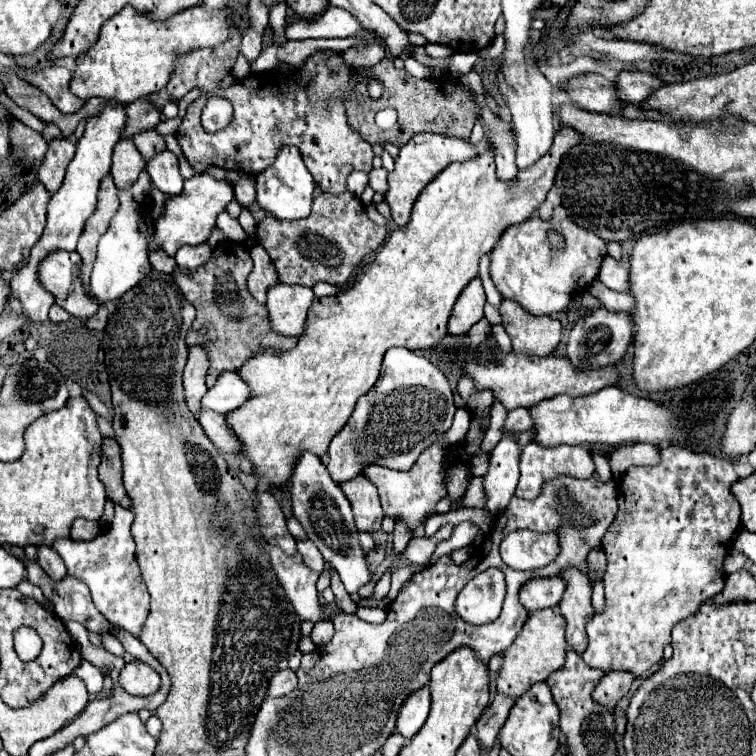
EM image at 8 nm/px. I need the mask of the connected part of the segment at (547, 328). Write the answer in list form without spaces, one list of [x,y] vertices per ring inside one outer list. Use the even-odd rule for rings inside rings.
[[[502,300],[500,316],[504,330],[512,340],[514,352],[530,356],[548,356],[560,342],[562,326],[554,318],[530,316],[530,312],[520,308],[512,300]]]

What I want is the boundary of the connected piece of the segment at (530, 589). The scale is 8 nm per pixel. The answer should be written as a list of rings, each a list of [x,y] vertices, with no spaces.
[[[560,576],[528,580],[528,584],[524,584],[524,588],[520,588],[520,602],[532,614],[542,608],[558,606],[564,590],[566,590],[566,584]]]

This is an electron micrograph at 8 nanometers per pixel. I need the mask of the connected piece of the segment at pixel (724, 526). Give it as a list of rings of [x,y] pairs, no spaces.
[[[668,446],[660,450],[662,462],[658,466],[632,466],[620,484],[620,492],[618,492],[618,514],[616,520],[610,524],[610,528],[606,530],[604,538],[602,538],[602,550],[606,554],[608,566],[604,572],[604,586],[606,586],[606,604],[602,612],[596,612],[592,616],[592,620],[586,624],[586,632],[590,638],[590,644],[586,648],[586,652],[582,654],[584,662],[592,668],[600,668],[602,672],[612,672],[612,670],[622,670],[622,672],[632,672],[634,676],[642,676],[646,670],[650,670],[654,664],[658,664],[662,660],[662,650],[666,644],[670,644],[670,630],[674,624],[678,624],[680,620],[686,620],[688,616],[698,612],[698,606],[706,600],[712,598],[716,594],[722,592],[724,586],[724,568],[722,568],[722,560],[732,544],[732,536],[736,534],[736,530],[740,528],[740,504],[736,502],[736,498],[730,492],[730,486],[738,480],[734,466],[728,458],[720,458],[720,456],[712,456],[706,452],[692,452],[686,448],[676,448],[676,446]]]

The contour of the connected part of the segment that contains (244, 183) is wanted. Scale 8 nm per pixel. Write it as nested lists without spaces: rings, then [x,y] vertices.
[[[242,174],[242,180],[234,186],[234,194],[236,194],[236,202],[242,208],[250,208],[252,202],[256,200],[256,180],[254,180],[254,176]]]

